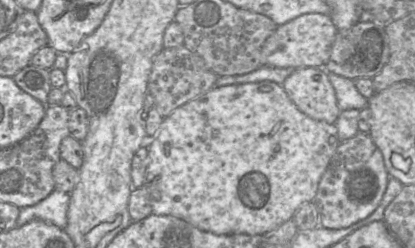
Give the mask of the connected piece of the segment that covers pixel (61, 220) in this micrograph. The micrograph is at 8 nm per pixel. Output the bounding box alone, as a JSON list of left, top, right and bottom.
[16,189,70,229]

